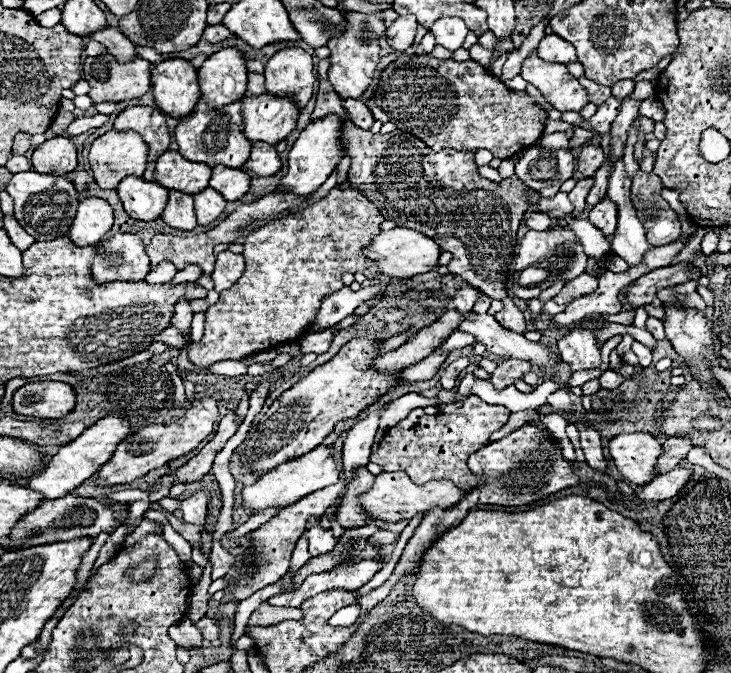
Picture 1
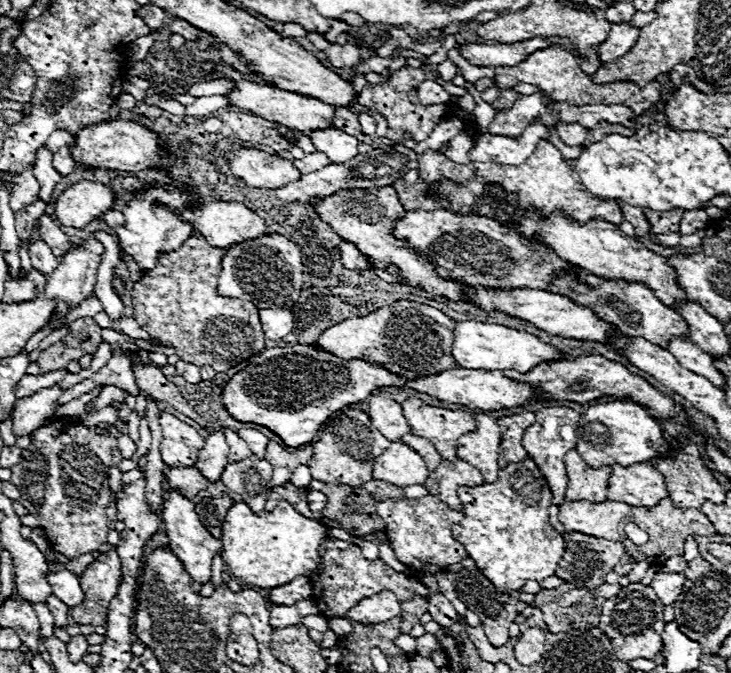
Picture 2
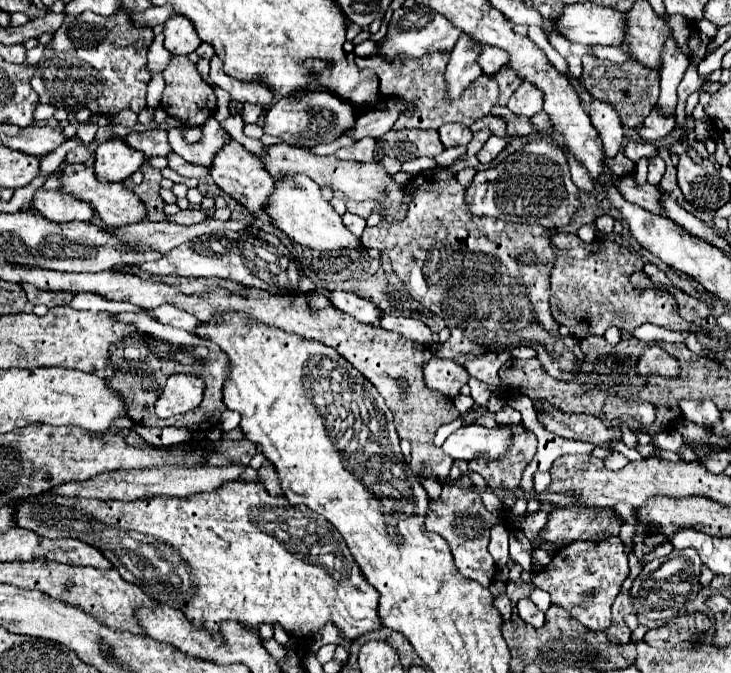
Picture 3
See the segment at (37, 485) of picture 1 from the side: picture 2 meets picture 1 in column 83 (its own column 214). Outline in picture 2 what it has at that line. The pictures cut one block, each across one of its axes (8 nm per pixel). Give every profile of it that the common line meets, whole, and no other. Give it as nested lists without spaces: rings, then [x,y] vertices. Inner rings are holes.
[[[212,432],[206,438],[206,444],[200,450],[200,454],[198,454],[196,466],[198,466],[200,474],[204,474],[206,480],[216,482],[216,480],[220,480],[220,474],[226,468],[226,464],[228,464],[226,438],[224,438],[222,432]]]

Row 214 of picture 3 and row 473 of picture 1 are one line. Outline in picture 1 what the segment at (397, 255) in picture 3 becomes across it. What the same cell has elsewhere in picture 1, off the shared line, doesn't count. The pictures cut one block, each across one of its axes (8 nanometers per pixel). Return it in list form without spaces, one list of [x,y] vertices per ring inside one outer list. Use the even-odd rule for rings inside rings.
[[[470,395],[464,404],[452,414],[436,414],[428,416],[422,408],[416,408],[390,428],[378,444],[378,450],[370,454],[370,462],[378,464],[382,472],[398,472],[404,470],[412,482],[428,482],[438,478],[450,478],[456,486],[466,486],[466,490],[476,484],[484,484],[482,478],[476,478],[468,468],[468,456],[480,450],[490,442],[490,436],[500,430],[508,418],[510,411],[506,407],[492,406],[476,395]]]

